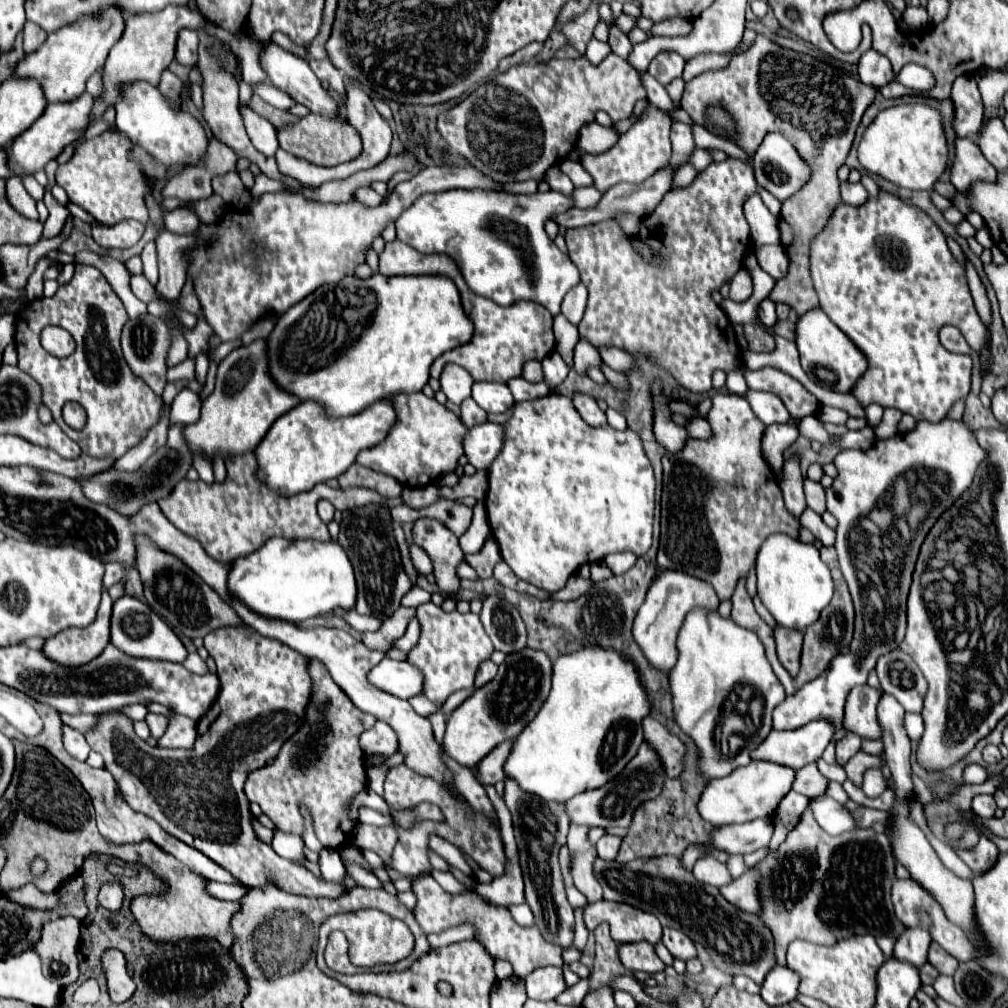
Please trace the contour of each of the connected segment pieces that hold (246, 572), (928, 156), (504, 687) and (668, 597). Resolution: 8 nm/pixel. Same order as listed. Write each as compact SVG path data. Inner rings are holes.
M272 538L260 550L232 562L228 592L264 618L302 622L330 614L336 606L354 608L356 580L352 564L338 542Z
M900 104L882 110L864 132L858 158L864 168L902 188L932 188L948 166L948 142L940 110L928 104Z
M524 648L518 654L508 654L500 664L496 678L482 688L476 688L446 720L442 750L462 766L476 766L500 742L514 740L524 726L540 710L550 690L552 662L540 650Z
M664 570L648 588L646 600L636 614L636 620L632 626L634 642L640 646L642 654L646 656L646 660L652 666L656 666L658 670L664 670L664 674L668 674L678 658L676 634L684 622L684 616L694 608L704 608L704 610L716 612L718 604L720 604L720 600L716 598L716 592L706 582L692 578L690 574L684 574L684 572Z

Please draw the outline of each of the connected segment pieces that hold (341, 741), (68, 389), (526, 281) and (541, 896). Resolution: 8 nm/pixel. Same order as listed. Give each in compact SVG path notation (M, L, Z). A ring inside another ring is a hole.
M308 662L308 674L312 678L312 694L306 706L302 728L288 738L280 748L278 756L258 770L252 770L246 778L246 796L254 798L260 808L270 816L276 830L286 834L304 834L304 820L300 804L310 812L314 832L318 840L342 840L344 844L352 838L354 822L348 816L348 802L366 790L368 776L364 754L358 746L358 736L372 728L376 718L362 714L350 698L332 682L328 668L322 662ZM344 818L344 834L342 834Z
M76 264L70 284L60 286L52 298L38 298L28 302L16 314L16 350L18 366L32 376L42 388L42 402L50 408L54 422L80 444L84 454L94 458L118 460L136 442L160 422L166 406L162 396L152 394L152 388L128 370L122 356L122 328L128 322L122 300L114 294L102 272L88 264ZM44 326L62 326L76 340L76 352L68 358L54 358L40 346L40 332ZM74 400L84 406L88 422L82 430L70 428L62 420L64 402Z
M594 186L576 188L572 196L564 196L564 194L558 194L558 192L552 192L552 190L550 190L550 192L544 192L544 194L540 194L540 192L536 192L536 194L508 194L508 192L504 192L504 194L484 194L484 190L448 190L448 192L434 192L434 194L424 194L424 196L420 196L410 208L406 208L406 210L400 214L400 218L396 220L396 236L398 236L398 240L406 242L408 246L412 246L414 250L418 250L420 254L446 254L446 256L450 256L450 258L458 264L458 268L460 268L460 272L462 272L468 288L470 288L474 294L484 296L484 298L488 298L488 300L492 300L492 302L496 302L496 304L500 304L500 306L512 306L512 304L522 302L522 300L530 300L530 302L542 304L544 308L548 308L548 310L556 316L556 314L560 314L560 304L562 304L562 298L566 296L566 292L572 290L576 284L580 284L580 272L578 272L576 264L572 264L570 258L568 258L564 252L560 252L558 246L548 238L548 234L546 234L546 230L544 230L544 224L546 224L546 220L552 218L552 214L560 214L560 212L572 208L572 206L590 208L590 206L596 206L600 198L602 198L602 194L596 192Z
M514 780L506 782L504 802L506 802L506 806L512 814L512 822L514 822L514 834L516 834L518 852L520 852L520 866L522 866L524 884L526 884L526 904L532 908L534 916L544 914L538 928L550 942L556 942L556 946L564 946L564 948L572 946L574 908L566 900L562 872L560 872L560 864L558 864L558 850L562 844L566 844L566 834L570 828L570 820L564 812L564 804L546 802L546 800L534 798L532 794L524 794Z

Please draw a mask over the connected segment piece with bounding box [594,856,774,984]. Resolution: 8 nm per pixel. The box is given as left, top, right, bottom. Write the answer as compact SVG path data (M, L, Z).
M596 856L594 874L604 888L606 900L632 904L654 914L662 926L686 932L692 940L704 946L716 968L722 972L744 974L756 984L762 984L764 976L774 968L774 940L760 918L730 906L718 888L698 884L692 874L682 870L680 858L638 858L620 864L616 860L604 862L600 856Z

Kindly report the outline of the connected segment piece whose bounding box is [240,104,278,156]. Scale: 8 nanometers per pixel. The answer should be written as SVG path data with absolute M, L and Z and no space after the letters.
M248 104L240 106L240 114L242 114L246 132L254 144L254 148L260 150L264 156L274 156L278 150L276 128L266 118L256 114Z

